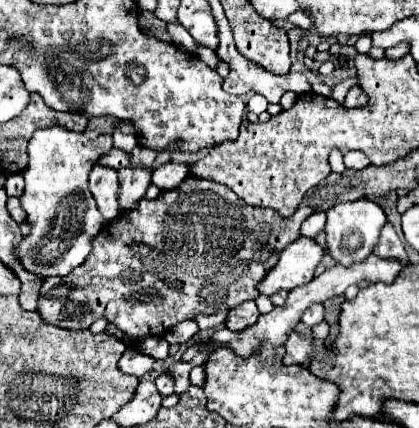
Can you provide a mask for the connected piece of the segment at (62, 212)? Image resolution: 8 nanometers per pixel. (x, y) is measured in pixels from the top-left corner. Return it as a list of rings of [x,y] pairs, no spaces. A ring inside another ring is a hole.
[[[47,126],[47,130],[33,134],[27,150],[29,164],[23,170],[25,190],[19,196],[31,224],[31,234],[19,246],[19,260],[25,270],[41,278],[67,276],[89,256],[91,238],[105,226],[89,190],[89,170],[111,148],[111,134],[87,140],[85,132],[71,132],[61,126]]]

